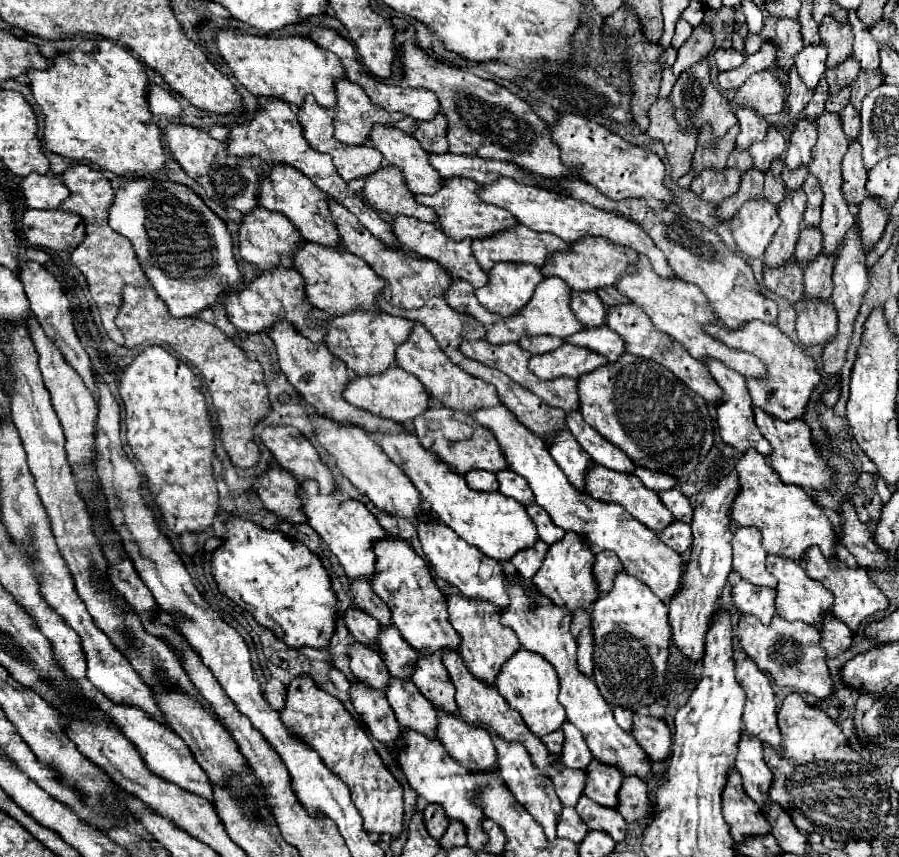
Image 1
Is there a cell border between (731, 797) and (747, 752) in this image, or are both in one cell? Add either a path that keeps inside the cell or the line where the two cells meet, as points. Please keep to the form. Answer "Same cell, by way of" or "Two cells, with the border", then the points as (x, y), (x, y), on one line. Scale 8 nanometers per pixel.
Two cells, with the border (735, 769), (740, 773), (744, 790), (748, 793), (748, 796), (751, 796), (752, 800), (754, 800), (754, 802), (757, 802), (762, 807)

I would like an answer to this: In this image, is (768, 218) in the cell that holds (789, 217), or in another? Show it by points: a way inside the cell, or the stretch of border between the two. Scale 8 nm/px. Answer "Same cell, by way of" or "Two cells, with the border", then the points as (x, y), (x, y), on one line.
Two cells, with the border (763, 258), (766, 248), (770, 245), (780, 225), (778, 207)

